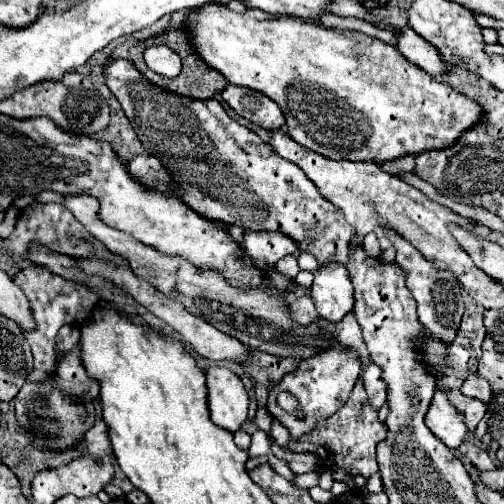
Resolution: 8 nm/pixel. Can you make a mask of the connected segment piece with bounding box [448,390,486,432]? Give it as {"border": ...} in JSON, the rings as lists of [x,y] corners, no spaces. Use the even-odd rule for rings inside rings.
{"border":[[[450,390],[450,392],[448,392],[448,398],[450,398],[450,402],[452,402],[458,410],[462,410],[466,428],[468,428],[470,432],[476,430],[478,422],[480,422],[480,420],[484,418],[484,414],[486,414],[486,406],[484,406],[480,400],[476,400],[476,398],[466,398],[460,390]]]}

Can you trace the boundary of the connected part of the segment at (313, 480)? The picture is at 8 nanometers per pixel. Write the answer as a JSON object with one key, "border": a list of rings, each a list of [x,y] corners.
{"border":[[[308,472],[308,474],[296,474],[292,484],[296,488],[312,488],[318,486],[318,472]]]}

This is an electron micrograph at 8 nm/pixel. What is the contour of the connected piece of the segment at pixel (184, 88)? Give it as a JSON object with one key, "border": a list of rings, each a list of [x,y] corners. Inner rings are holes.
{"border":[[[178,28],[178,30],[172,30],[172,32],[164,32],[164,34],[166,34],[166,36],[164,36],[164,44],[168,44],[168,46],[170,46],[174,52],[178,52],[178,56],[182,58],[182,72],[180,72],[176,78],[164,78],[164,76],[152,72],[152,70],[146,66],[146,62],[144,62],[144,58],[142,58],[142,52],[144,52],[148,46],[156,44],[156,38],[152,36],[152,38],[144,40],[144,42],[138,42],[138,44],[134,44],[134,46],[130,48],[130,60],[134,62],[134,66],[138,68],[138,72],[140,72],[142,76],[146,76],[152,84],[156,84],[156,86],[160,86],[160,88],[164,88],[164,90],[170,90],[170,92],[174,92],[174,94],[188,96],[188,98],[194,98],[194,100],[208,100],[208,98],[220,94],[220,92],[228,86],[228,82],[222,78],[222,74],[220,74],[218,70],[210,68],[208,64],[204,64],[202,58],[200,58],[200,54],[194,52],[194,48],[190,46],[190,42],[188,42],[186,36],[184,36],[184,34],[186,34],[184,28]]]}

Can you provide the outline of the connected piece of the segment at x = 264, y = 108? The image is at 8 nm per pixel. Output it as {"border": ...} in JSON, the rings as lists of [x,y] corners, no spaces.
{"border":[[[228,86],[222,92],[222,100],[242,118],[246,118],[248,122],[262,126],[266,130],[276,130],[284,126],[284,114],[282,110],[276,106],[276,102],[272,102],[270,98],[266,98],[260,92],[248,90],[248,88],[238,88],[238,86]]]}

